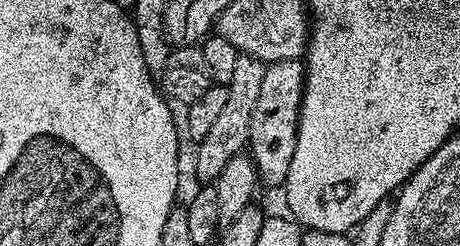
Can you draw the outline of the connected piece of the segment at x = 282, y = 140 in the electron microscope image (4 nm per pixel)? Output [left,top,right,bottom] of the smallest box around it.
[247,60,305,186]

